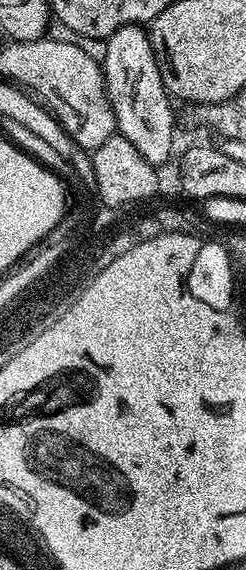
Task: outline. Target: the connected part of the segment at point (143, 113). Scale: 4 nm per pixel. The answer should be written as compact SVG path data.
M124 24L106 40L106 58L103 61L105 94L114 112L116 131L147 162L162 166L173 152L173 108L171 97L163 86L157 59L149 41L148 31L140 24Z

